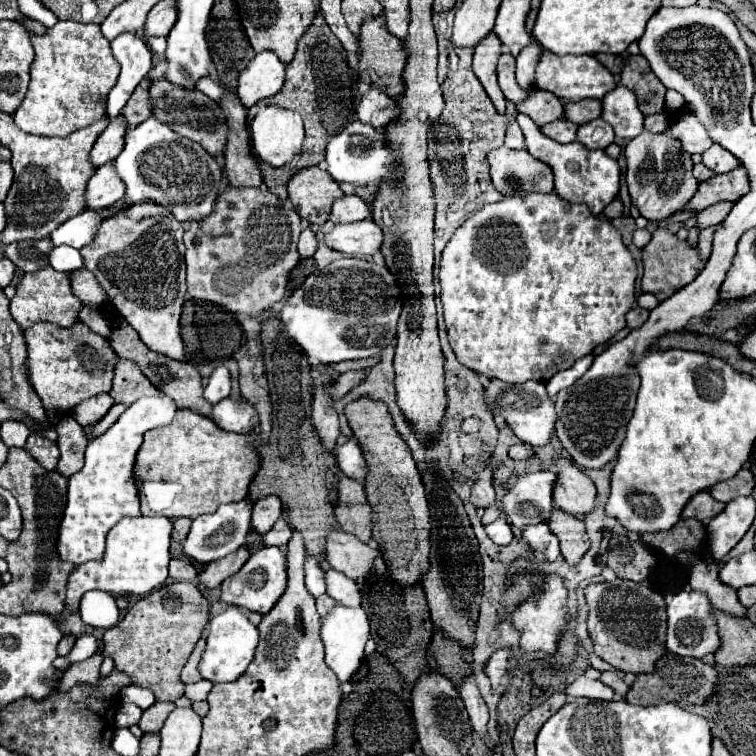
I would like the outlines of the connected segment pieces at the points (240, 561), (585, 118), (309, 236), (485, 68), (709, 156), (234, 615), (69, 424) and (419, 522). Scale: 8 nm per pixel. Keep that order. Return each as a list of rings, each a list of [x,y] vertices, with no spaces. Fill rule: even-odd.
[[[241,548],[239,552],[229,554],[229,556],[223,558],[223,560],[215,560],[215,562],[207,564],[205,570],[199,574],[199,578],[201,578],[201,582],[203,582],[209,590],[213,590],[213,588],[221,586],[221,582],[223,582],[225,578],[229,578],[231,574],[235,574],[237,570],[241,570],[241,566],[247,562],[247,558],[249,558],[247,548]]]
[[[581,100],[581,102],[573,102],[567,104],[567,120],[575,122],[575,124],[587,124],[595,118],[601,116],[601,100]]]
[[[307,226],[303,232],[301,232],[301,236],[299,236],[299,254],[303,256],[303,258],[311,258],[313,254],[315,254],[315,250],[317,250],[317,236],[315,236],[315,232]]]
[[[489,32],[477,46],[473,56],[473,72],[493,100],[499,114],[505,114],[505,96],[497,84],[497,60],[503,54],[503,44],[495,32]]]
[[[713,144],[709,150],[705,150],[703,154],[703,164],[713,170],[715,174],[727,174],[731,170],[735,170],[741,162],[727,150],[723,150],[719,144]]]
[[[227,606],[227,610],[223,610],[221,614],[209,620],[209,636],[207,636],[207,644],[199,660],[201,678],[213,684],[235,682],[241,674],[245,674],[247,666],[251,664],[255,648],[257,648],[257,638],[259,638],[259,632],[249,622],[247,614],[237,606]]]
[[[65,416],[55,424],[55,430],[59,434],[59,450],[61,450],[61,458],[59,458],[59,468],[57,472],[61,472],[63,476],[73,476],[81,466],[83,466],[83,454],[87,448],[87,436],[85,430],[79,426],[79,422],[73,420],[73,416]]]
[[[361,398],[347,404],[345,414],[369,466],[365,490],[373,508],[373,538],[379,544],[391,578],[399,586],[419,584],[421,576],[429,570],[431,550],[431,518],[421,474],[407,450],[407,444],[399,438],[383,402],[367,402]]]

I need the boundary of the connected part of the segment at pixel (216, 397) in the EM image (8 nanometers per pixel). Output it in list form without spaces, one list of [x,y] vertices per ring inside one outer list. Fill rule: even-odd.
[[[219,366],[217,370],[213,370],[213,374],[209,378],[209,382],[205,386],[205,392],[203,392],[203,398],[209,404],[217,404],[223,398],[230,396],[231,387],[232,381],[229,370],[225,366]]]

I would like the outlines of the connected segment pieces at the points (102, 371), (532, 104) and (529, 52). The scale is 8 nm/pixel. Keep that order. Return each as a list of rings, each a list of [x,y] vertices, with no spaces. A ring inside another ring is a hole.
[[[39,322],[25,330],[25,340],[29,352],[29,382],[39,394],[45,410],[71,412],[83,400],[111,392],[113,372],[117,364],[115,350],[111,350],[109,342],[103,336],[91,332],[83,322],[77,322],[77,326],[71,328]]]
[[[533,90],[527,102],[521,102],[517,110],[531,116],[539,126],[561,120],[565,116],[565,104],[553,94],[547,94],[543,90]]]
[[[531,44],[521,50],[517,56],[517,82],[523,86],[523,90],[533,90],[535,82],[535,62],[539,62],[543,54],[543,48],[539,44]]]

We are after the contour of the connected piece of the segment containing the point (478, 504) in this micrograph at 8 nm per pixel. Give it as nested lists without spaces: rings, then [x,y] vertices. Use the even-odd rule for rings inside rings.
[[[481,478],[473,484],[473,492],[471,492],[471,504],[475,508],[489,508],[495,504],[495,490],[489,478]]]

